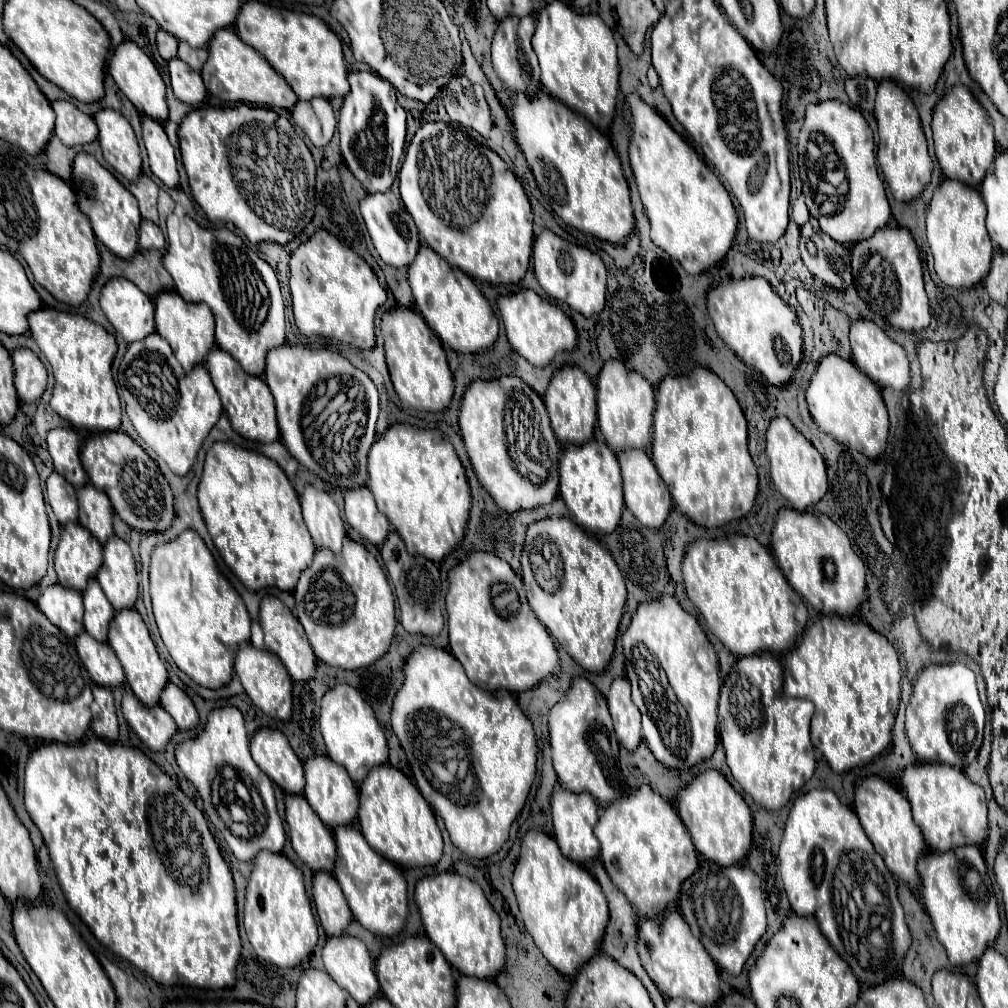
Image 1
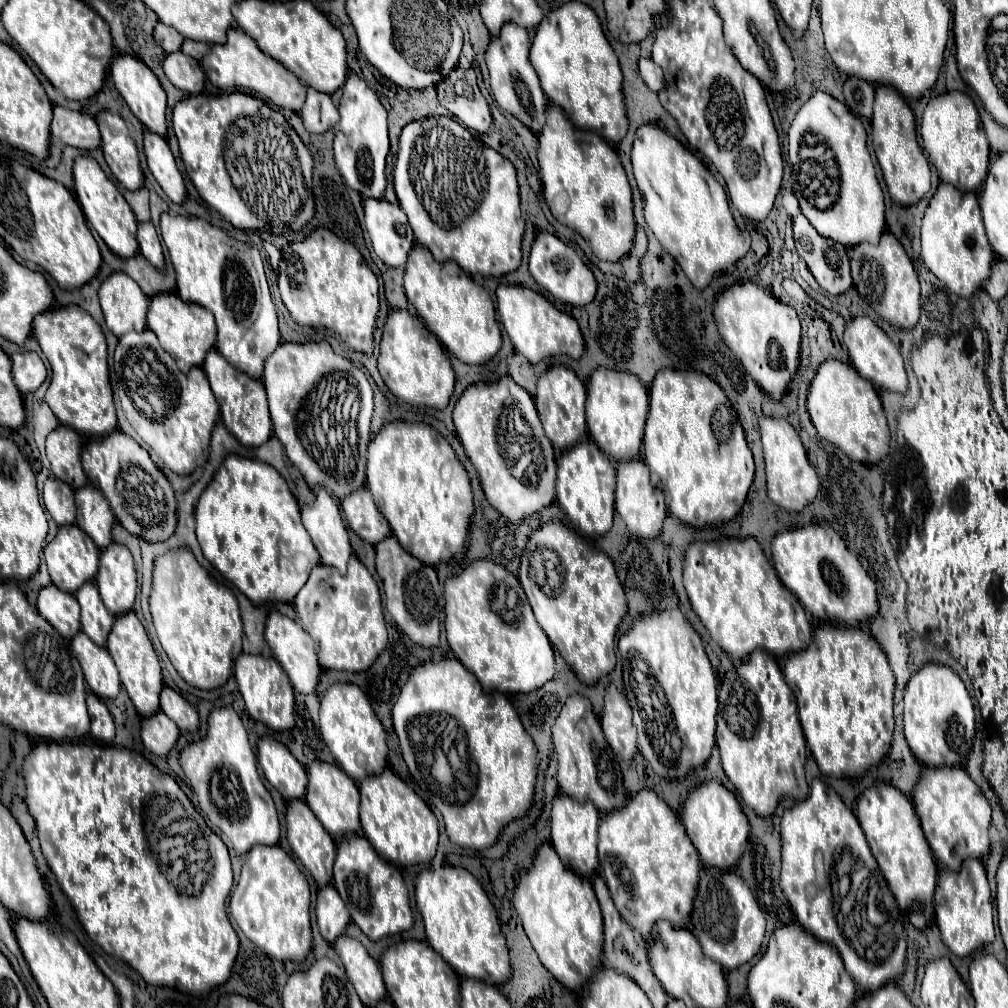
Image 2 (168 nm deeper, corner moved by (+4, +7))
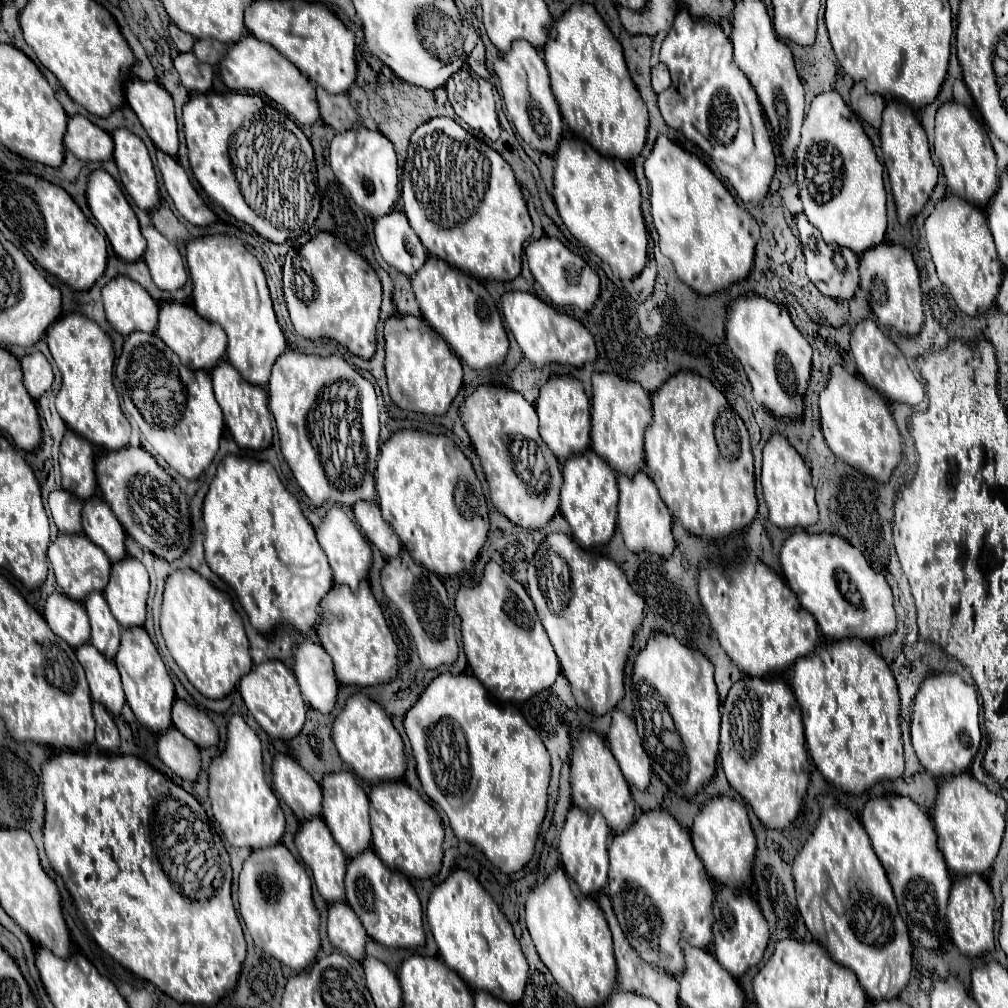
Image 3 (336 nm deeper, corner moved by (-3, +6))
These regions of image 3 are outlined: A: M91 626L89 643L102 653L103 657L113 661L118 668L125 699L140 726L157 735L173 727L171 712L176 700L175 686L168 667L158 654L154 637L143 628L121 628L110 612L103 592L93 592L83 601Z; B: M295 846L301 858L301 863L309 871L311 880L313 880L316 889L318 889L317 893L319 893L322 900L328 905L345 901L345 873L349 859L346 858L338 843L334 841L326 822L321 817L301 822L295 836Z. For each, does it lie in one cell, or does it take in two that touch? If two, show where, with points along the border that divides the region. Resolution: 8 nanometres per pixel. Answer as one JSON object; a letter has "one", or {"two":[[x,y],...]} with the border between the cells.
{"A":{"two":[[121,628],[119,647],[113,660]]},"B":"one"}

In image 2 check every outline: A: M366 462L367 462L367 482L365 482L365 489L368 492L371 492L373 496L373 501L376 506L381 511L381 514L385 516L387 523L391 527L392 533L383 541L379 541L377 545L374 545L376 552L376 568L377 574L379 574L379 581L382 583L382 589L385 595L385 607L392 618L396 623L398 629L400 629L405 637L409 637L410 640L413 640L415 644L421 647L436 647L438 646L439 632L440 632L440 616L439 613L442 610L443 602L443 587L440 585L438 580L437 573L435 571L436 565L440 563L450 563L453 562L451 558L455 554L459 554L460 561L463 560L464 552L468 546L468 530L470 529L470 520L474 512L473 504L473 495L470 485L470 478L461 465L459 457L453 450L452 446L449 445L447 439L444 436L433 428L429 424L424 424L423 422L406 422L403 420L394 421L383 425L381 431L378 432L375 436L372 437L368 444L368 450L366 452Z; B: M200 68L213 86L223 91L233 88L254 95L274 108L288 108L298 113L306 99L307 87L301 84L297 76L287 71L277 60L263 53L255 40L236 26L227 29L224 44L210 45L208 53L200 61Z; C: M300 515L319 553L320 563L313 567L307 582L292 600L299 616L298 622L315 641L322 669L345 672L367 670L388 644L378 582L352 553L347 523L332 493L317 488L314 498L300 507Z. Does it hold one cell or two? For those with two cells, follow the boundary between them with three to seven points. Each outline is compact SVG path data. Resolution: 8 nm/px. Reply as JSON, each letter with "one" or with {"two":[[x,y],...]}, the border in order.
{"A":{"two":[[392,532],[403,548],[434,567]]},"B":"one","C":{"two":[[352,553],[347,560],[347,566],[343,572],[331,565],[319,563]]}}

